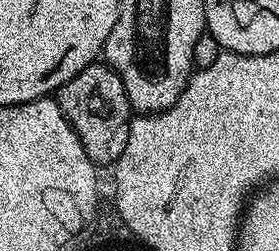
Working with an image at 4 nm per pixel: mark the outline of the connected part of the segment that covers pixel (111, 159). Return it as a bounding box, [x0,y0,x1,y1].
[54,62,134,165]

